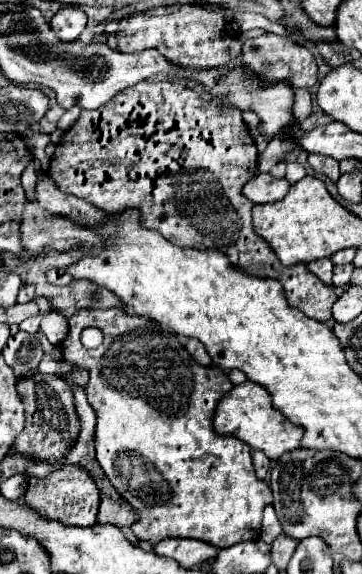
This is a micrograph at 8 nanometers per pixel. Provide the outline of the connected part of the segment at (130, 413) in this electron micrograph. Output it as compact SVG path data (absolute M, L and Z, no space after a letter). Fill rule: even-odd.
M119 309L77 311L69 319L69 335L61 349L69 365L89 369L85 393L97 413L97 459L111 485L139 513L139 521L131 527L137 539L157 545L167 537L189 537L223 549L259 537L263 509L273 501L273 495L269 485L255 477L251 447L213 429L217 401L233 387L221 367L199 365L177 335L161 331L155 321L127 315ZM87 327L103 331L103 343L97 349L85 349L81 343L81 331Z

